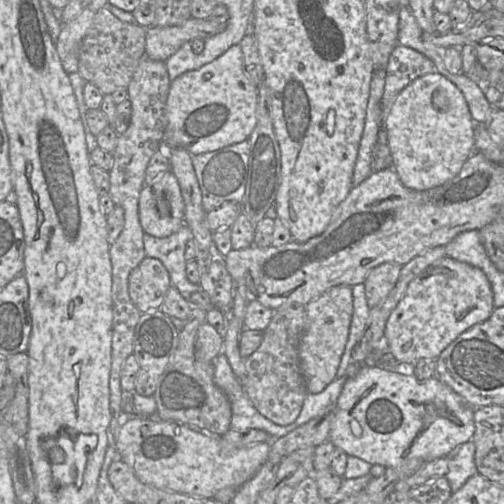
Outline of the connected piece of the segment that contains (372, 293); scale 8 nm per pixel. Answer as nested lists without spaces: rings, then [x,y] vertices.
[[[385,262],[368,273],[364,285],[369,308],[380,304],[395,287],[403,265]]]

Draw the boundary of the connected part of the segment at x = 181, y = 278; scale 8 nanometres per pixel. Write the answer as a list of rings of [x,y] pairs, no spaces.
[[[186,224],[168,237],[158,238],[146,233],[143,237],[146,257],[157,258],[164,264],[172,286],[177,288],[186,300],[189,300],[193,292],[204,291],[199,284],[190,282],[186,275],[185,250],[191,238],[191,229]]]

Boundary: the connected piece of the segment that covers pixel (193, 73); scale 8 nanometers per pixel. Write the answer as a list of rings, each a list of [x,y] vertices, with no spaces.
[[[240,45],[231,46],[224,54],[222,54],[212,62],[205,64],[197,70],[191,70],[181,74],[175,80],[171,81],[167,97],[166,128],[163,136],[163,146],[165,150],[171,151],[173,149],[183,148],[187,150],[191,155],[198,155],[201,153],[215,151],[248,139],[257,123],[256,109],[258,104],[258,94],[258,87],[252,82],[252,80],[248,77],[248,75],[245,72],[243,63],[243,53]]]

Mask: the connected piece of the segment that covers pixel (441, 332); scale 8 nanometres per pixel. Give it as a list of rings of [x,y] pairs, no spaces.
[[[445,256],[409,283],[404,296],[391,312],[384,334],[388,351],[399,363],[414,365],[421,359],[436,360],[460,334],[487,320],[494,309],[493,291],[485,273]]]

